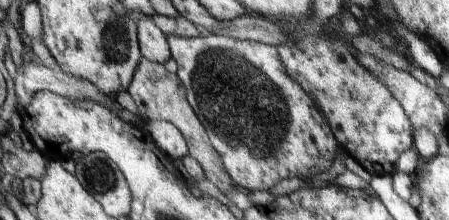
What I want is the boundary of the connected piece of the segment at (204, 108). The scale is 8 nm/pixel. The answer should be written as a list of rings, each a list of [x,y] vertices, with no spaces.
[[[201,33],[198,34],[198,36],[183,37],[180,35],[168,35],[167,37],[169,45],[171,46],[173,58],[179,66],[177,75],[187,88],[190,104],[209,132],[213,145],[222,155],[225,167],[229,170],[231,177],[239,186],[246,188],[248,191],[270,190],[270,188],[278,186],[284,178],[292,178],[292,176],[295,176],[299,179],[306,180],[307,178],[312,178],[312,176],[324,174],[334,166],[336,156],[338,156],[338,151],[340,150],[336,132],[332,129],[332,126],[326,124],[326,120],[324,120],[324,116],[320,114],[320,110],[316,108],[316,104],[314,104],[315,100],[312,98],[311,94],[302,85],[299,85],[299,82],[287,71],[287,66],[283,63],[278,47],[259,41],[235,39],[226,35]]]

